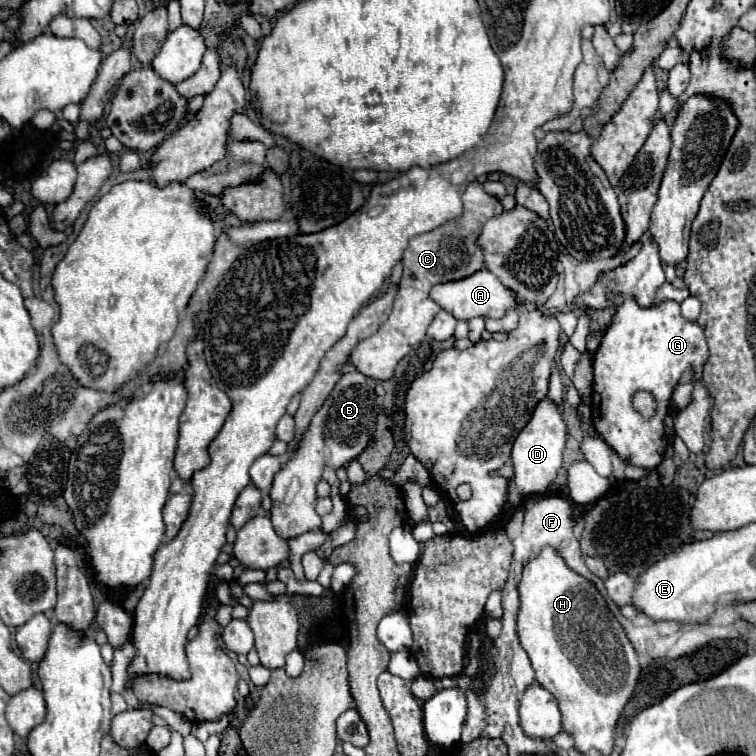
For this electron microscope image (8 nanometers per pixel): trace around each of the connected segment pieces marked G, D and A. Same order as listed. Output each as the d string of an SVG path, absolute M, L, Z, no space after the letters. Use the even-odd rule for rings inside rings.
M625 299L615 311L595 355L597 365L593 357L595 381L591 403L593 427L623 461L645 469L655 469L663 461L665 453L667 435L663 429L663 417L667 413L671 393L685 369L691 369L693 377L699 379L703 365L709 359L703 329L695 321L687 321L681 315L679 303L675 301L639 307L637 301ZM639 391L651 393L657 403L657 411L651 419L645 419L633 407L633 397Z
M551 399L539 401L537 409L533 411L533 417L525 425L525 429L521 429L521 433L517 435L517 439L513 443L513 453L511 453L511 461L515 467L513 479L515 479L521 495L549 491L549 487L551 487L551 483L561 467L561 461L563 461L565 441L567 441L565 415L559 411L555 401L551 401Z
M481 269L461 281L445 281L441 285L435 285L429 293L429 297L433 297L433 301L437 301L437 305L441 305L443 311L447 311L449 315L453 315L455 319L473 319L473 317L491 317L491 319L499 319L503 317L503 313L511 307L517 307L515 295L505 289L495 275L491 275L487 269Z

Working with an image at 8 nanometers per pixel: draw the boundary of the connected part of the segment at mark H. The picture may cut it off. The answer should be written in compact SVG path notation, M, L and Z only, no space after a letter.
M553 547L541 549L537 557L525 563L523 577L519 581L519 593L521 607L517 617L517 633L535 669L535 681L555 695L563 715L563 729L575 737L577 751L587 753L589 749L597 749L601 753L611 753L617 719L633 695L641 671L637 653L627 639L625 629L609 611L599 589L583 575L569 569L561 553L557 553Z

